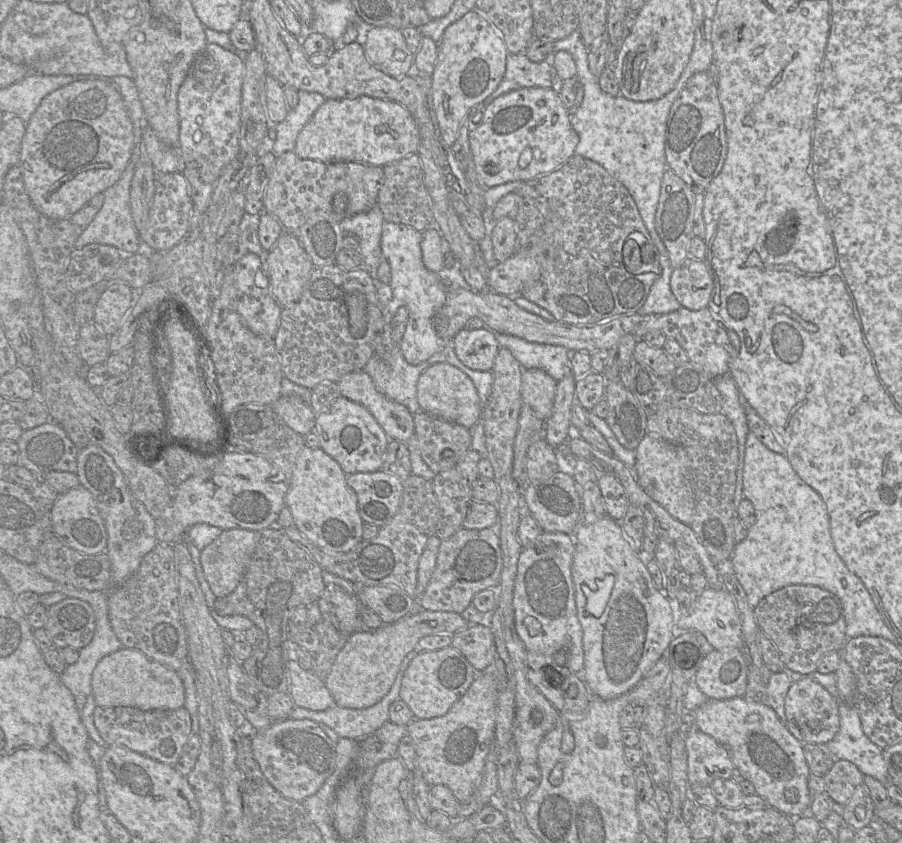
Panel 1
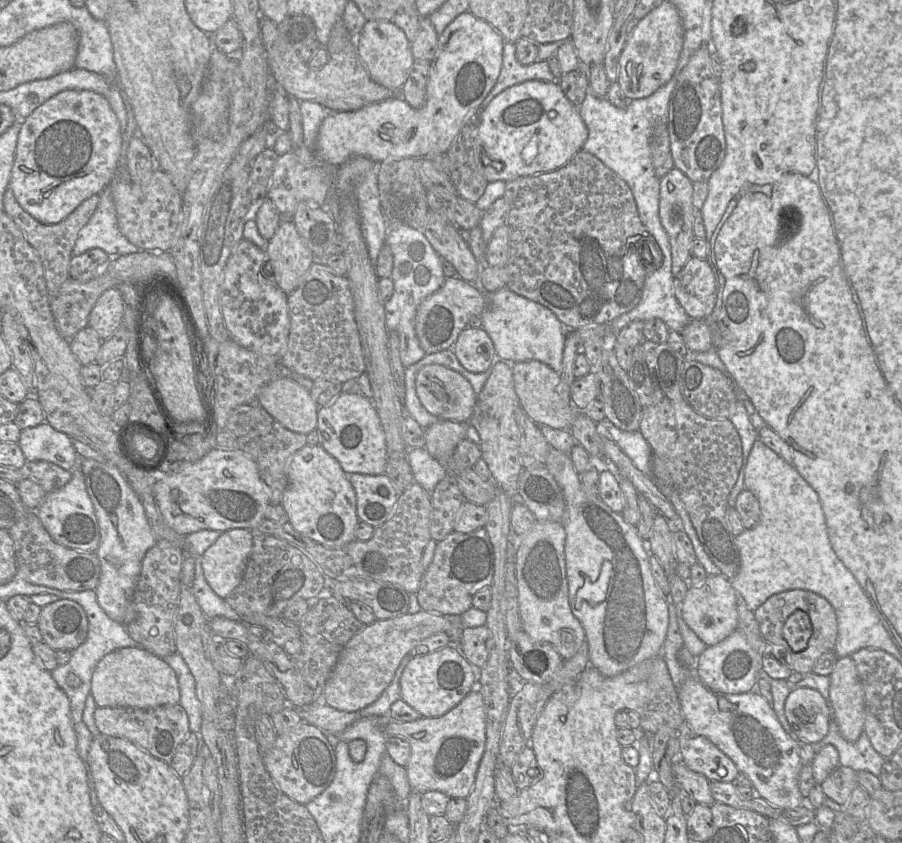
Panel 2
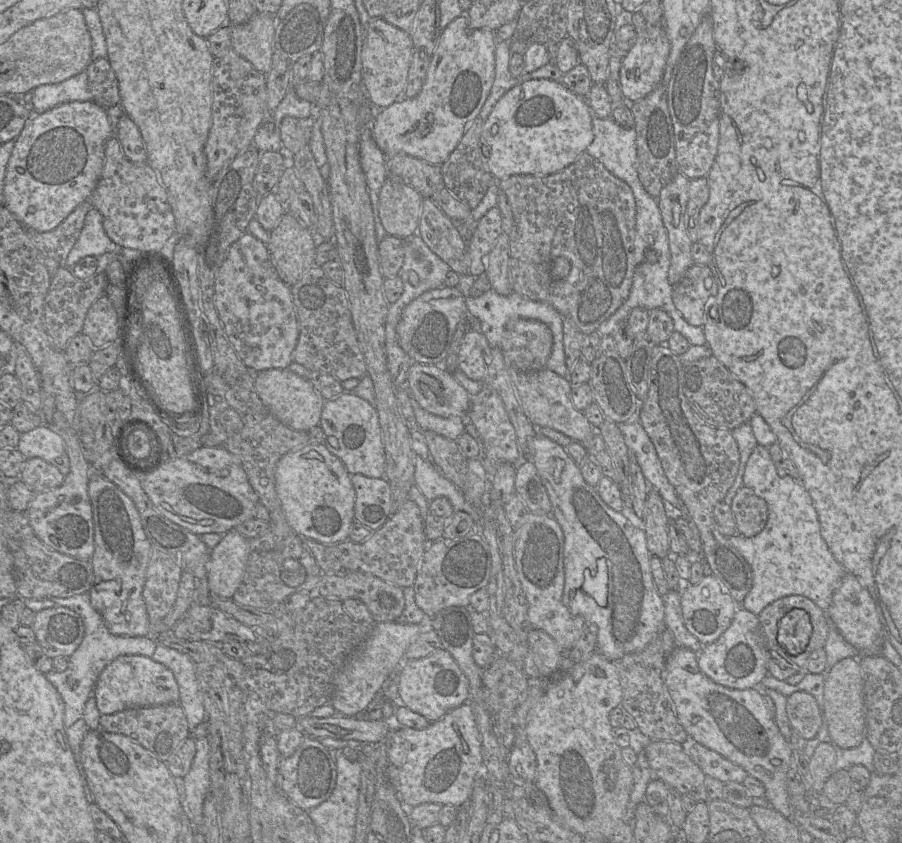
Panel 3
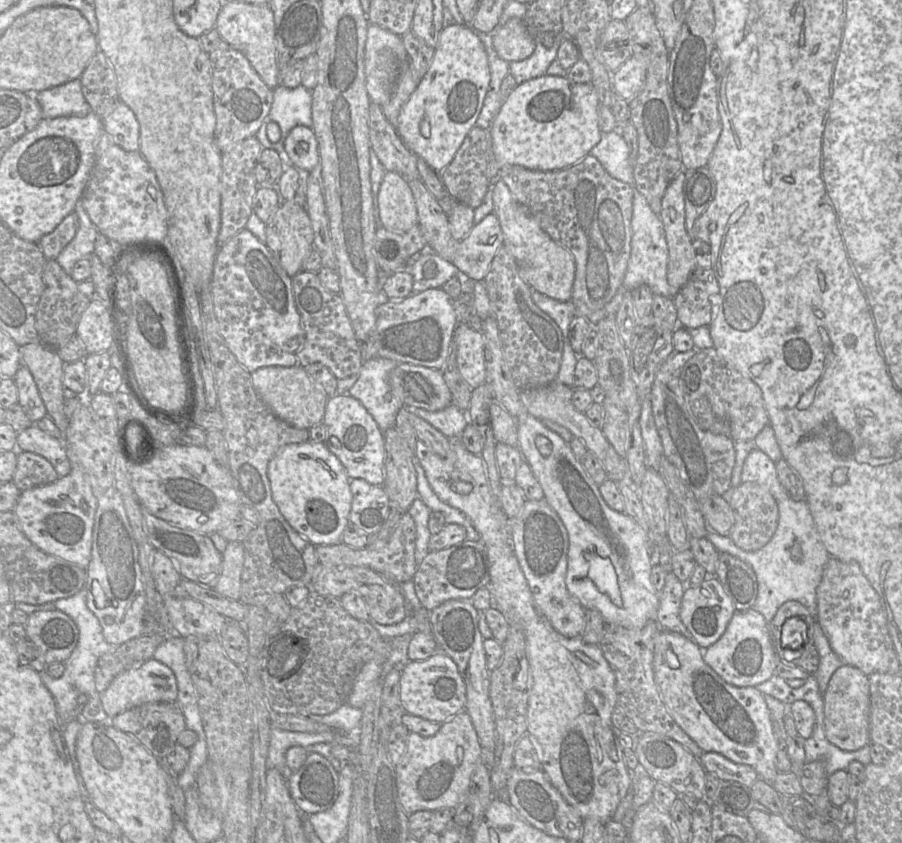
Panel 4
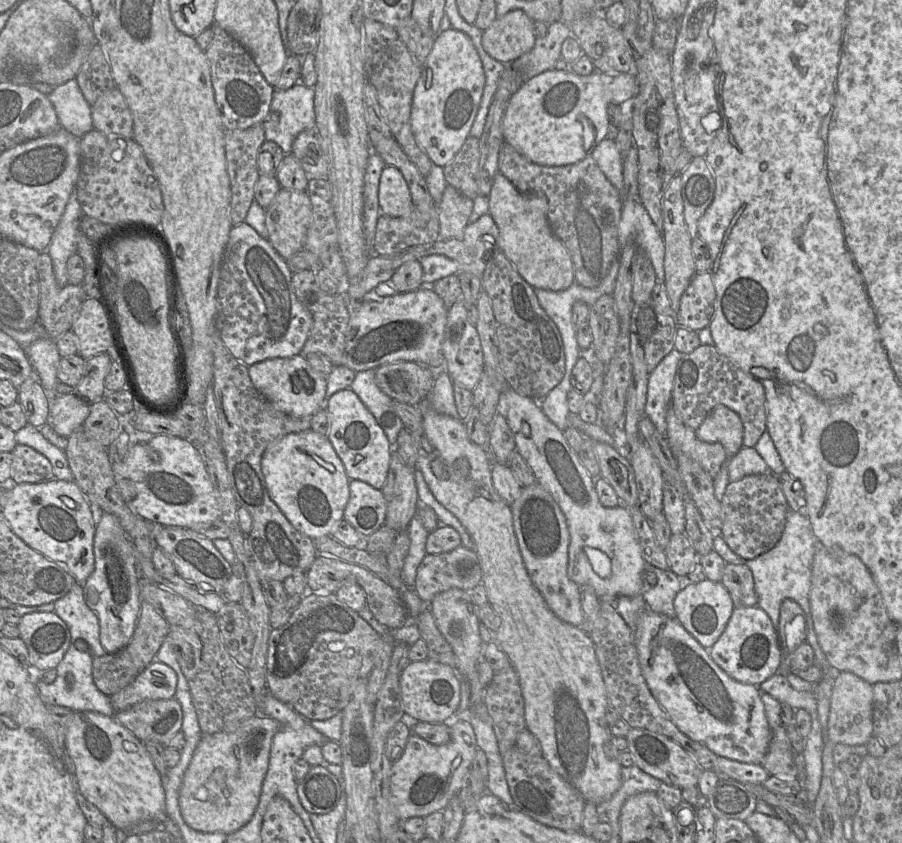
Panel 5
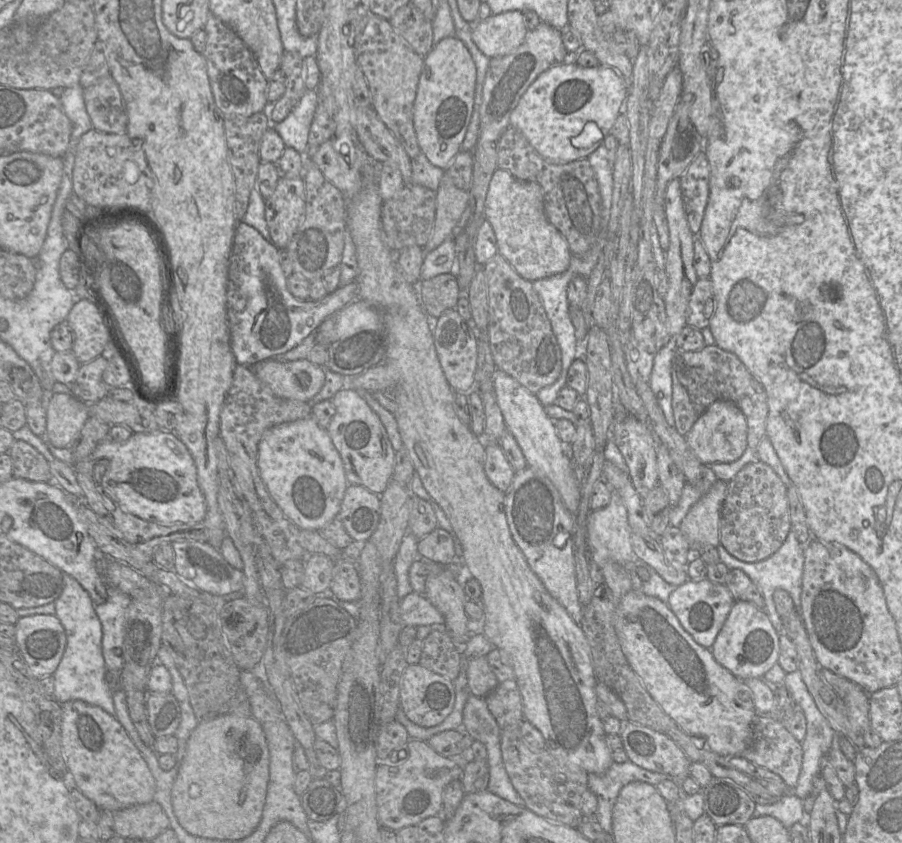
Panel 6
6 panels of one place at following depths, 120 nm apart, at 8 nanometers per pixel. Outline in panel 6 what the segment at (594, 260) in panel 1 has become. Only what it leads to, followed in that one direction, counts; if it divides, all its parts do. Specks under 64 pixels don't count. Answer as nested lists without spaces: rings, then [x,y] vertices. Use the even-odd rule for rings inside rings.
[[[508,127],[502,134],[497,152],[499,169],[508,171],[520,181],[535,182],[542,187],[545,215],[566,239],[571,254],[586,254],[596,242],[602,223],[602,200],[594,170],[588,159],[583,158],[567,164],[550,163],[513,127]]]

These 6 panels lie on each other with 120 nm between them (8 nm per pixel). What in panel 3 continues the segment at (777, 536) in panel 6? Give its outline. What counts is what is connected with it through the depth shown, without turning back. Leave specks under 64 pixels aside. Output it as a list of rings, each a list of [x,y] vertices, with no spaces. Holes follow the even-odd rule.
[[[743,485],[736,493],[731,509],[737,524],[737,534],[753,537],[765,527],[768,519],[768,505],[751,488]]]

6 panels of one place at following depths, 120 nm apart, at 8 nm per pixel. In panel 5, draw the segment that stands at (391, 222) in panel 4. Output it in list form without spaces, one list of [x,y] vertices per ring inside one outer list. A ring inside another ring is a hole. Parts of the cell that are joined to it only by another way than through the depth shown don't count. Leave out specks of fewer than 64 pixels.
[[[385,166],[379,185],[381,214],[405,217],[413,210],[412,197],[402,173],[394,166]]]

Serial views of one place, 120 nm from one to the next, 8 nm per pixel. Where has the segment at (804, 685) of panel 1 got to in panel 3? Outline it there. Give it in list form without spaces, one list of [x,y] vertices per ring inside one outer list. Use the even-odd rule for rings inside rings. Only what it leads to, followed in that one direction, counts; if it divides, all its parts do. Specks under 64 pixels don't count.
[[[803,691],[791,694],[787,697],[786,712],[792,729],[802,738],[810,740],[817,735],[823,713],[811,694]]]

